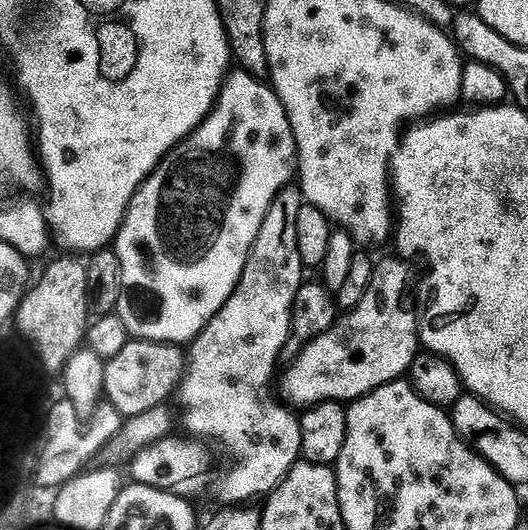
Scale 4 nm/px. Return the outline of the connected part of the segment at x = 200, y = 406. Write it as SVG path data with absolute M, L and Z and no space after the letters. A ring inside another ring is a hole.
M239 286L232 292L231 299L190 343L187 372L183 376L183 385L177 391L187 409L187 426L192 430L188 431L203 440L216 438L231 449L235 467L227 474L227 494L235 504L245 504L255 500L251 498L262 499L270 495L296 465L295 461L300 461L303 452L299 418L291 415L292 411L286 405L274 406L259 395L259 385L274 372L275 361L287 337L290 339L293 334L292 322L263 322L263 312L261 318L253 318L253 312L259 312L261 296L263 294L257 294L257 286Z

